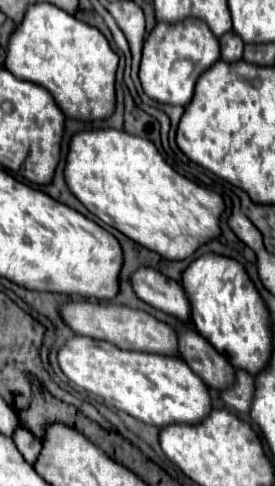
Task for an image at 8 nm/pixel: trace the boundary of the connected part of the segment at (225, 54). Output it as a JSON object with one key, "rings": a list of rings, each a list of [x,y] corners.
{"rings":[[[232,30],[226,32],[222,38],[220,38],[220,52],[222,52],[222,58],[224,62],[236,62],[242,58],[242,48],[244,48],[244,42],[238,38],[238,34],[234,34]]]}

